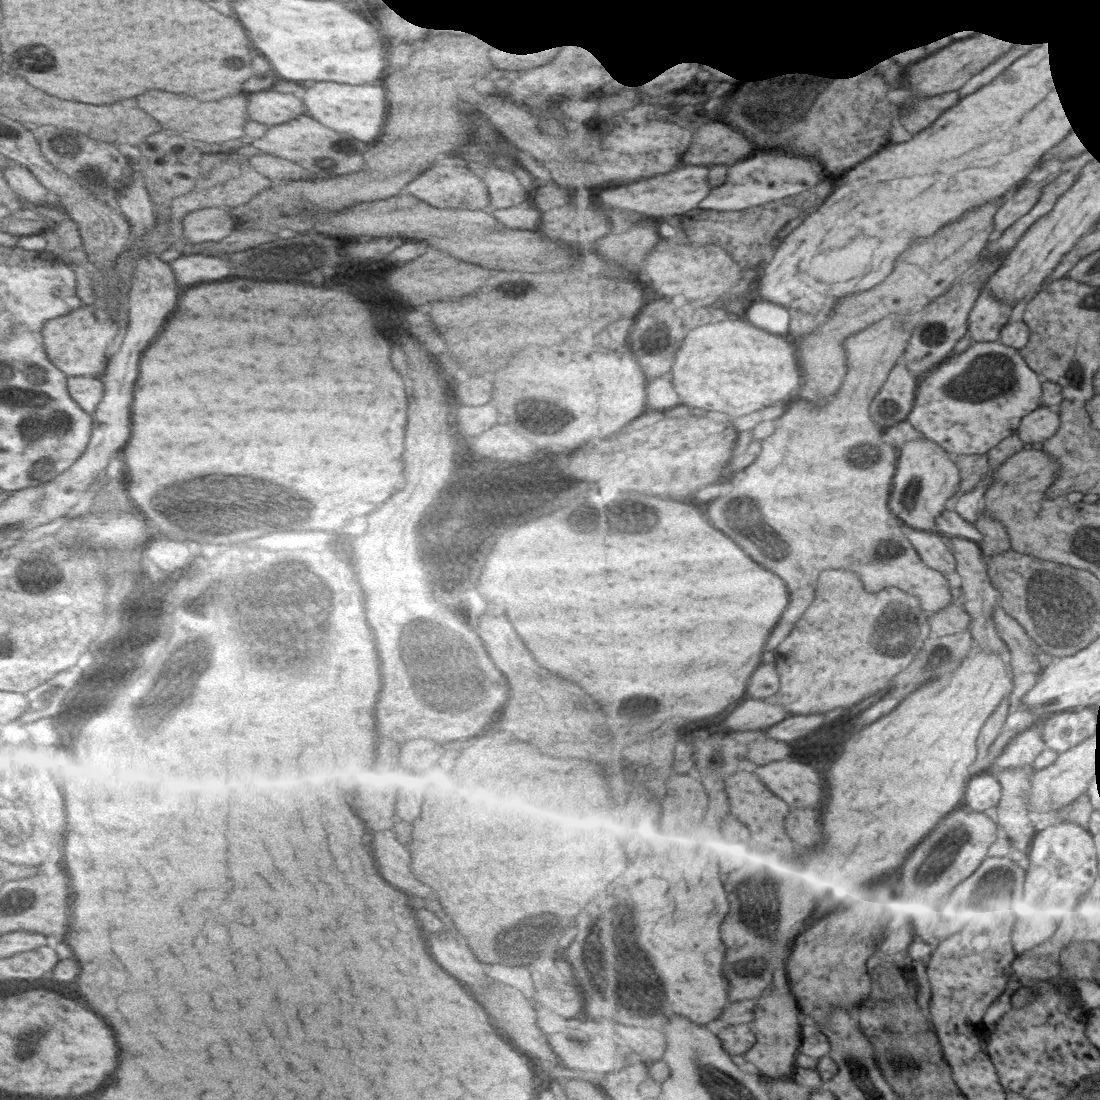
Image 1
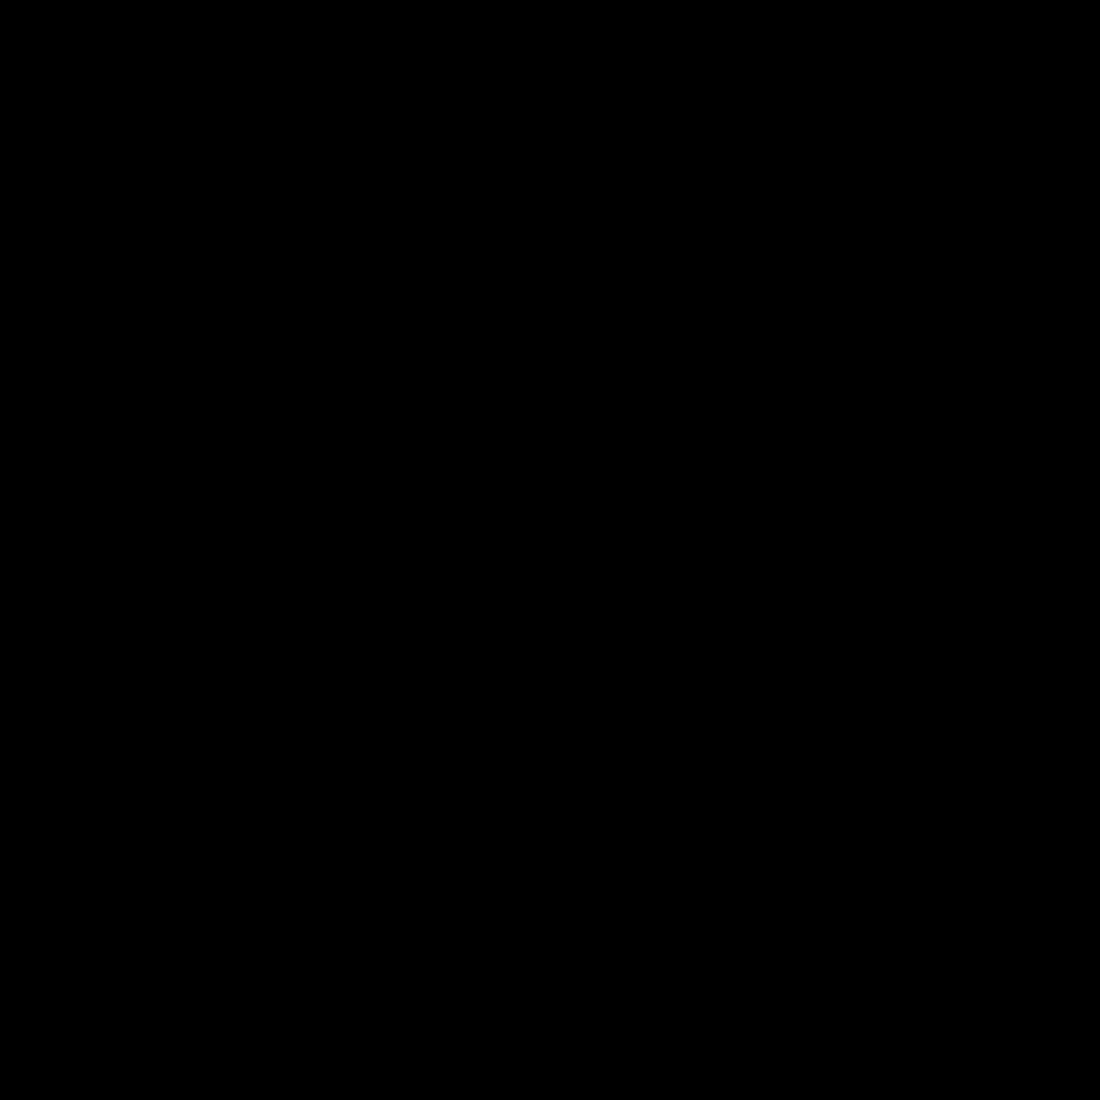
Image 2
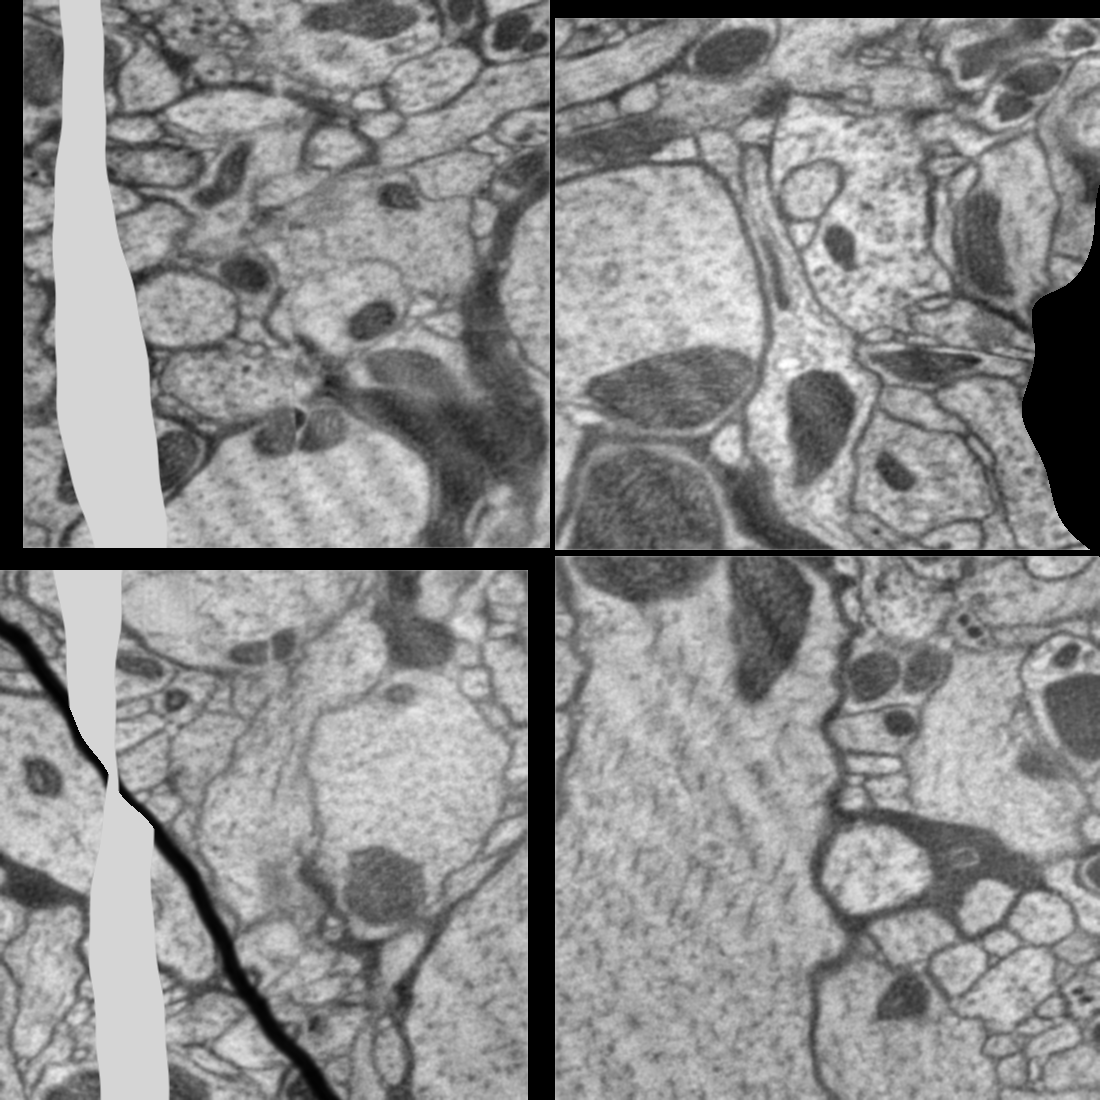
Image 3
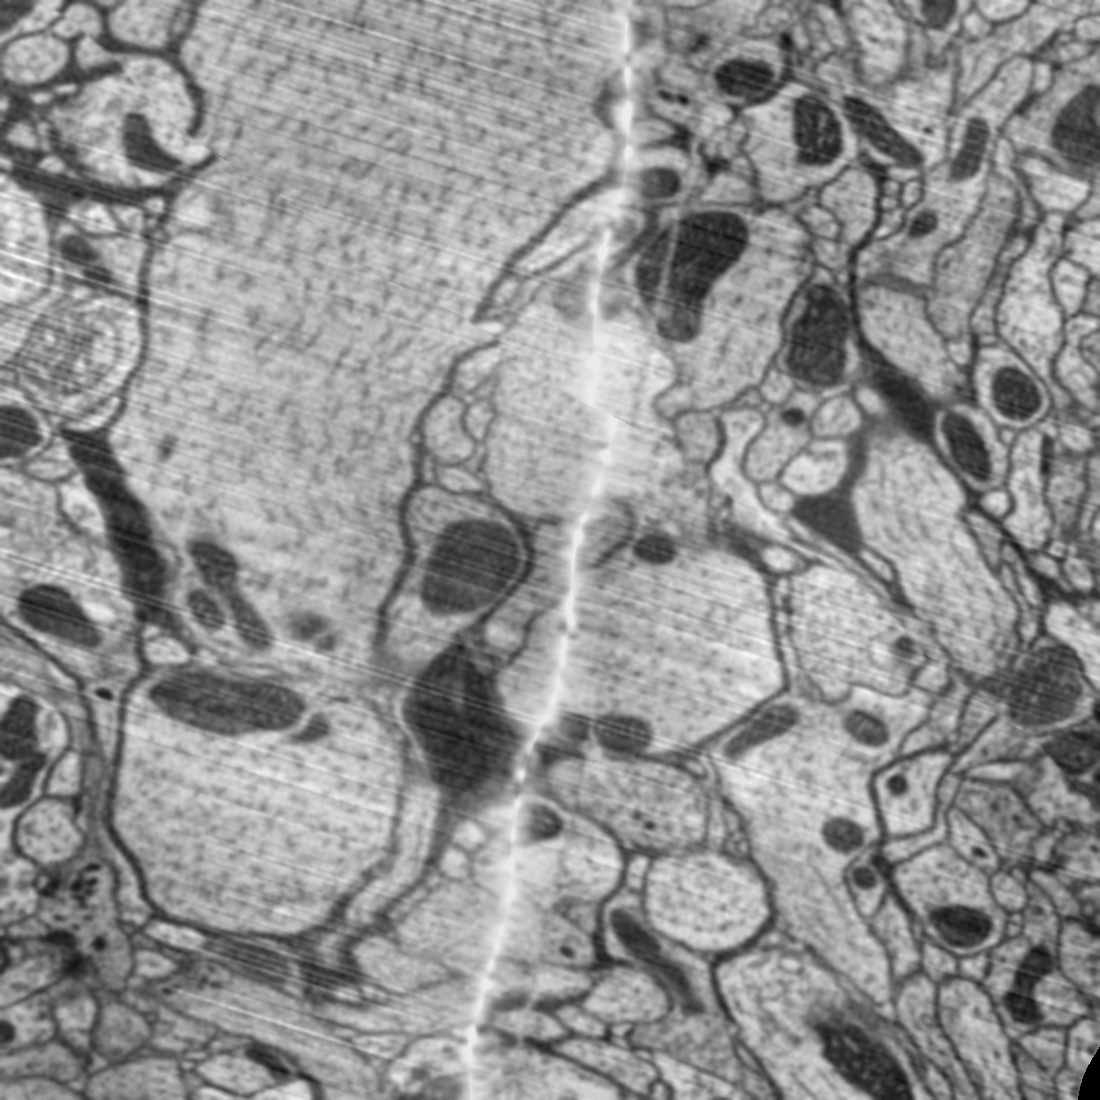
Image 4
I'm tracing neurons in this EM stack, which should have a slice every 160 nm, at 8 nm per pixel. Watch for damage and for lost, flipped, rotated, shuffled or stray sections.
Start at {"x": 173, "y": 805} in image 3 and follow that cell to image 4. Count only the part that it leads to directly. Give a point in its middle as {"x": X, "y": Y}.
{"x": 776, "y": 387}

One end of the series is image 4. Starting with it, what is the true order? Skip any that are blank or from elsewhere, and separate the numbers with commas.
4, 1, 3

